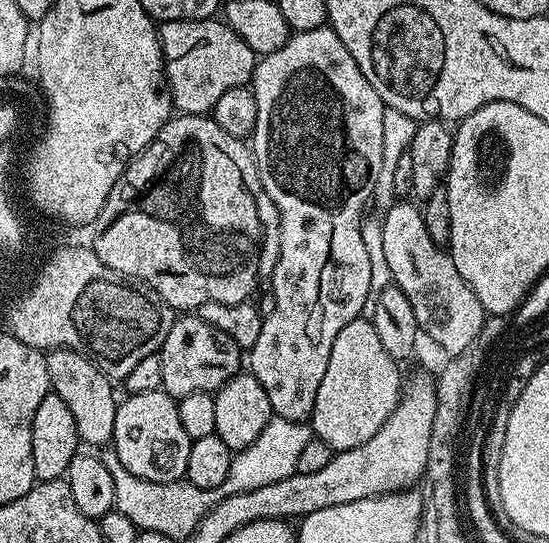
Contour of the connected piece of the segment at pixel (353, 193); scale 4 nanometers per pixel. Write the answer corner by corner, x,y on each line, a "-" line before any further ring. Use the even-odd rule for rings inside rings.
330,27
305,31
304,33
292,32
287,38
285,47
266,54
256,64
253,78
253,90
257,103
257,121
253,132
253,152
257,171
261,175
263,189
273,199
276,211
279,212
279,258
275,261
275,274
271,277
270,292
275,295
275,310
273,315
263,318
261,335
257,335
257,343
249,351
251,365
249,371
265,387
265,395
269,395
272,414
281,419
290,421
306,422
310,418
313,407
317,403
317,391
321,391
321,379
325,379
325,367
329,367
329,351
333,351
333,339
337,339
337,331
345,327
345,323
356,320
363,308
366,310
369,305
369,298
372,296
368,252
365,251
364,240
362,239
361,218
364,216
363,208
367,200
371,201
374,194
374,181
381,173
382,157
382,135
385,132
383,126
383,112
385,106
383,100
373,91
373,83
361,75
361,67
357,67
357,59
349,55
345,43
331,30

